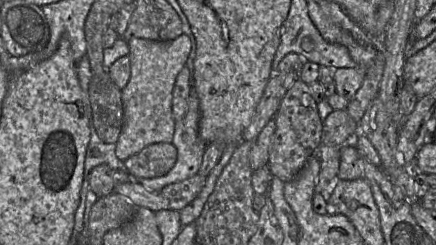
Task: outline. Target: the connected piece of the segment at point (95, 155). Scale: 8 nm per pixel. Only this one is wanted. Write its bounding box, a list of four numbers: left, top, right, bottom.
[84,113,126,182]

